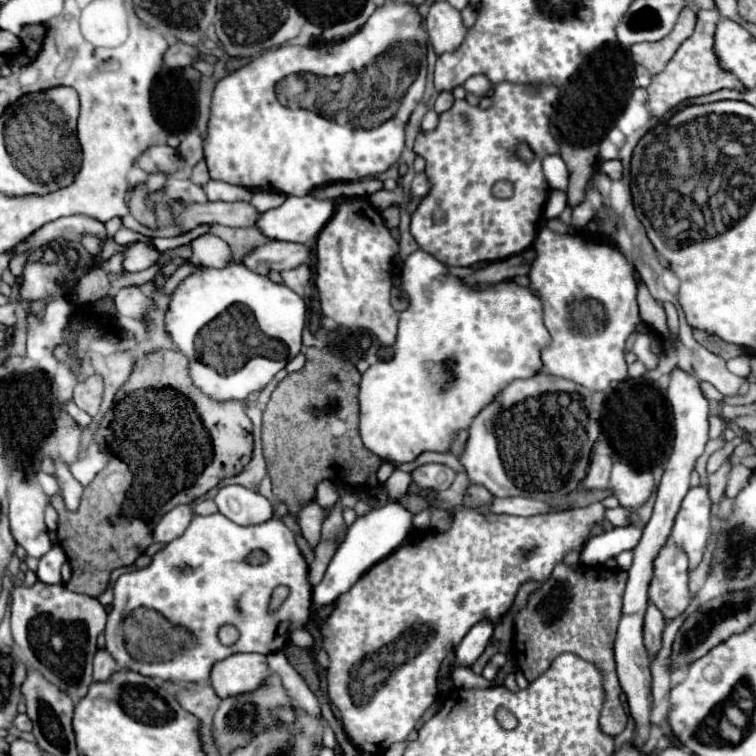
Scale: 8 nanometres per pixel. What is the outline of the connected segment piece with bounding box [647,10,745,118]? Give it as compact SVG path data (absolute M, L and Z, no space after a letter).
M699 10L697 14L697 26L693 34L679 46L675 56L669 60L665 70L661 74L655 74L651 80L651 86L647 88L647 110L655 118L663 118L671 108L681 104L683 100L705 96L717 90L745 90L745 86L735 78L735 74L727 74L719 66L719 58L715 58L715 26L719 22L719 10Z

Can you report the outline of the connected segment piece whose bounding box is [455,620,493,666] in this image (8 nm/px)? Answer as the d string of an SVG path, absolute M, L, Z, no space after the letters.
M481 620L477 622L467 636L461 640L459 648L457 648L457 658L455 658L455 666L471 666L481 652L485 650L487 642L491 640L493 634L493 622L491 620Z

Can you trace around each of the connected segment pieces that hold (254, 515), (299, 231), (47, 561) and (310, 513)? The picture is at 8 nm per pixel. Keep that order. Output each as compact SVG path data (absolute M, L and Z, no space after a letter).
M243 486L221 488L215 504L223 516L241 526L255 526L273 518L273 504L259 492Z
M315 194L307 196L287 196L287 200L273 210L267 210L257 220L257 228L273 240L285 242L307 242L315 238L321 228L333 216L335 202L327 198L317 198Z
M55 544L41 560L39 560L39 570L37 570L37 578L45 584L63 584L61 578L61 566L65 562L65 552L59 544Z
M309 502L301 512L299 512L299 526L303 532L303 538L307 540L309 548L315 548L319 544L321 536L321 524L323 524L325 512L317 502Z

